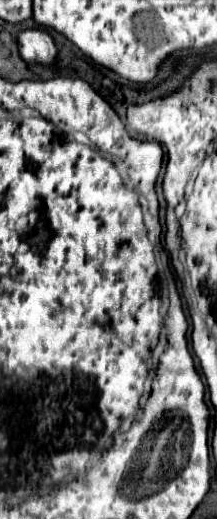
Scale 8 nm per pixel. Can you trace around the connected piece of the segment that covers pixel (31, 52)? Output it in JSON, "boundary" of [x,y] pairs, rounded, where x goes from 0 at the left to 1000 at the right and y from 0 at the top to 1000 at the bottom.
{"boundary":[[[106,56],[78,71],[88,102],[115,118],[171,118],[171,121],[244,121],[263,94],[235,75],[235,67],[198,56]]]}

